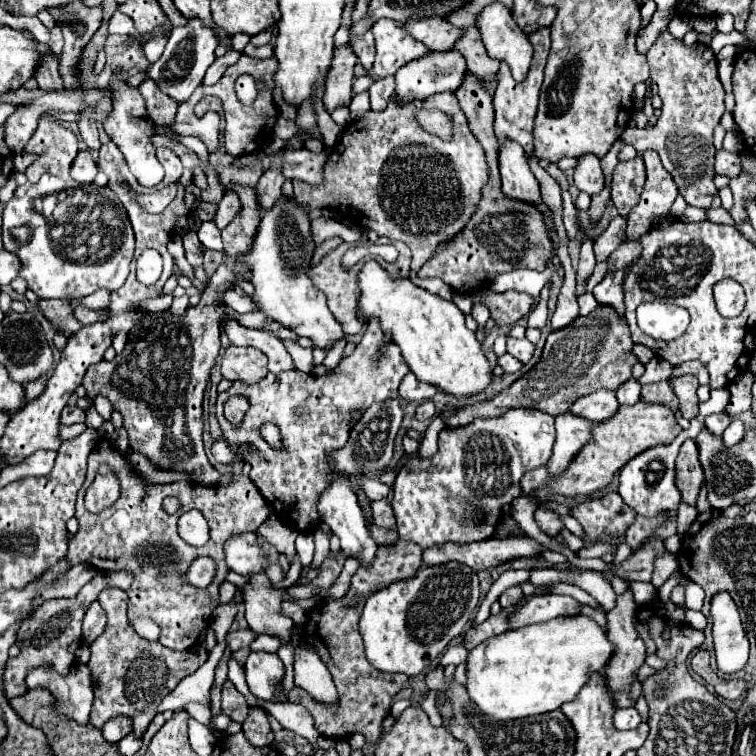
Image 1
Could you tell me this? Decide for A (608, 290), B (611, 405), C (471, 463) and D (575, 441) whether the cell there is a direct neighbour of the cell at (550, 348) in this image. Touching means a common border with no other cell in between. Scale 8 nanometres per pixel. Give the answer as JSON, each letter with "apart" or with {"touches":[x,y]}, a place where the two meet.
{"A":{"touches":[612,307]},"B":{"touches":[590,393]},"C":{"touches":[502,415]},"D":{"touches":[561,413]}}

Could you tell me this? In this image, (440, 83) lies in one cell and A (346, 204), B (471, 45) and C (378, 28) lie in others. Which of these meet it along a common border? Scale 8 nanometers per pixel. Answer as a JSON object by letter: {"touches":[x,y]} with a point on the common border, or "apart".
{"A":{"touches":[422,98]},"B":{"touches":[463,56]},"C":{"touches":[410,60]}}

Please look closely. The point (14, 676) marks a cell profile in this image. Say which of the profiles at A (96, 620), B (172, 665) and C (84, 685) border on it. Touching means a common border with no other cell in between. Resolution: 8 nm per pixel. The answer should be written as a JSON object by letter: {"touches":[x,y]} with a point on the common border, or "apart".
{"A":{"touches":[83,617]},"B":{"touches":[113,586]},"C":{"touches":[47,668]}}

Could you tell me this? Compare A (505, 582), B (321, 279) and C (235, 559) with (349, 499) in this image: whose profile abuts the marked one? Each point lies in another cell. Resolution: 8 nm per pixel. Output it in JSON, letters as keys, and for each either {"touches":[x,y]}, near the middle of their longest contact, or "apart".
{"A":"apart","B":"apart","C":"apart"}

